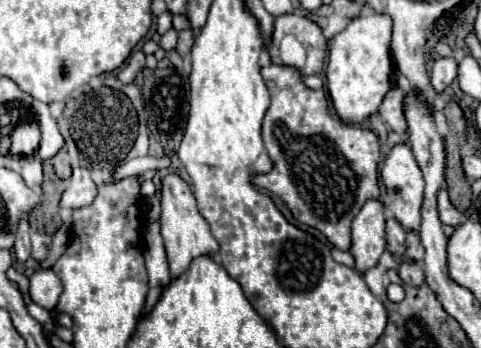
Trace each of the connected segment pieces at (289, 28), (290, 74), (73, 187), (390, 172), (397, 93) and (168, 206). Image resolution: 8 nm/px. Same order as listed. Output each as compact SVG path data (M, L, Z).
M294 13L276 17L274 35L268 45L272 63L282 63L282 59L278 55L278 45L282 41L282 37L288 33L296 35L306 47L308 59L304 65L304 75L320 73L324 67L324 57L326 57L326 37L322 35L322 29L314 21L310 21L308 17L302 17L302 15L294 15Z
M286 65L262 67L264 83L270 91L270 107L264 115L262 137L268 149L268 155L274 163L274 169L266 175L256 175L254 185L278 195L296 219L304 219L306 225L320 229L332 245L342 251L350 249L350 223L358 215L360 207L368 199L380 197L378 187L378 161L380 161L380 143L370 129L362 129L342 121L330 109L326 93L308 89L300 81L300 71Z
M74 167L72 177L70 177L70 185L62 193L60 207L66 207L66 209L86 207L86 205L90 205L94 201L96 191L98 189L96 189L96 183L90 177L90 171L82 169L82 167Z
M396 145L386 161L384 167L380 171L382 181L386 185L386 207L388 211L394 215L394 219L408 231L418 231L420 229L420 207L422 207L422 199L424 199L424 179L422 179L422 171L412 155L412 149L408 145Z
M399 87L392 88L386 94L378 113L392 127L392 131L396 131L398 135L406 133L408 125L404 119L404 92Z
M166 175L162 179L162 189L160 189L160 233L164 239L164 247L168 253L168 265L170 265L170 275L178 277L182 271L188 269L190 261L200 257L200 255L214 255L218 251L218 243L210 233L210 227L206 219L198 211L196 197L190 189L190 185L180 177L180 175Z

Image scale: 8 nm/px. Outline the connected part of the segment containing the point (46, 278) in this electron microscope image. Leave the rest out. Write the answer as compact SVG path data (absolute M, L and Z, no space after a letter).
M52 269L38 271L30 277L30 297L40 307L52 311L58 303L60 293L62 293L62 283Z

